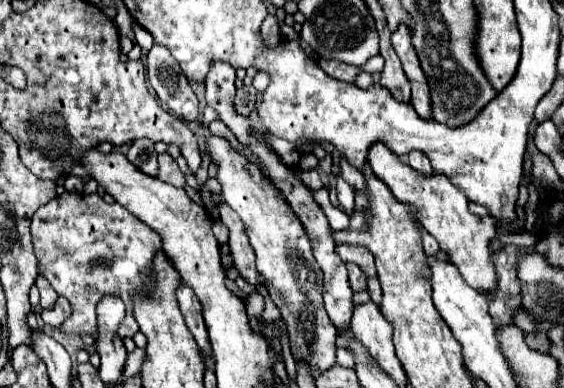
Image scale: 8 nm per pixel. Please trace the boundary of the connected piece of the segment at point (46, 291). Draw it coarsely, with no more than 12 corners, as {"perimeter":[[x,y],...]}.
{"perimeter":[[37,277],[35,285],[41,293],[41,307],[51,309],[57,301],[57,293],[45,281]]}

